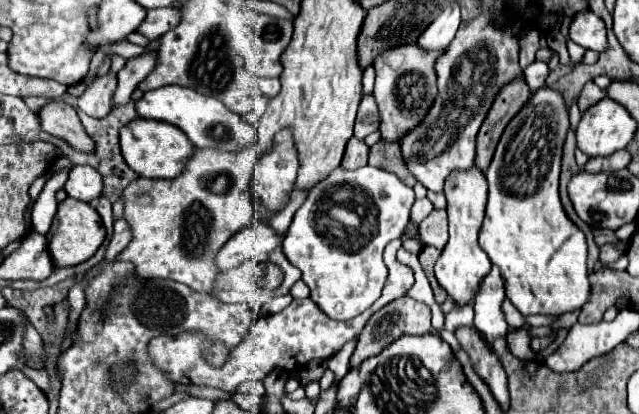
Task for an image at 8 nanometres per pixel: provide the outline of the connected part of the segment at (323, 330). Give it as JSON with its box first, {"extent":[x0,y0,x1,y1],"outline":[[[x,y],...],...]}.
{"extent":[149,256,413,390],"outline":[[[395,256],[385,258],[385,266],[389,268],[389,278],[383,288],[383,296],[355,320],[337,322],[331,320],[323,310],[311,300],[293,300],[285,310],[277,314],[267,314],[255,320],[243,342],[231,350],[231,358],[223,362],[223,366],[211,366],[205,358],[205,344],[185,344],[179,342],[177,336],[157,336],[149,342],[149,356],[151,360],[177,384],[201,384],[201,386],[215,386],[219,390],[237,390],[237,386],[245,380],[263,380],[271,368],[281,370],[295,370],[295,366],[303,366],[313,358],[327,358],[343,348],[343,344],[355,338],[373,312],[383,308],[395,298],[401,298],[413,286],[413,270],[401,264]]]}

